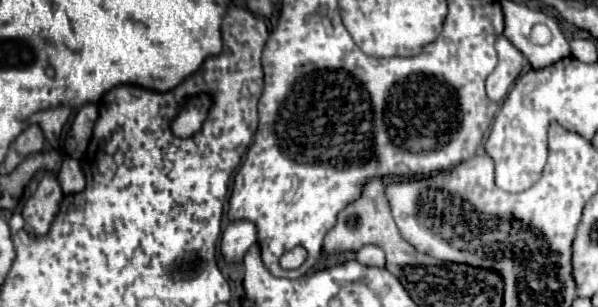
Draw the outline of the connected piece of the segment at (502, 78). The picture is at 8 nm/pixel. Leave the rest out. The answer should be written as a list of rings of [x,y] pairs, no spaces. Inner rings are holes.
[[[500,36],[496,40],[496,52],[498,52],[498,66],[486,80],[486,94],[492,102],[502,102],[506,98],[512,82],[522,72],[524,56],[504,36]]]

